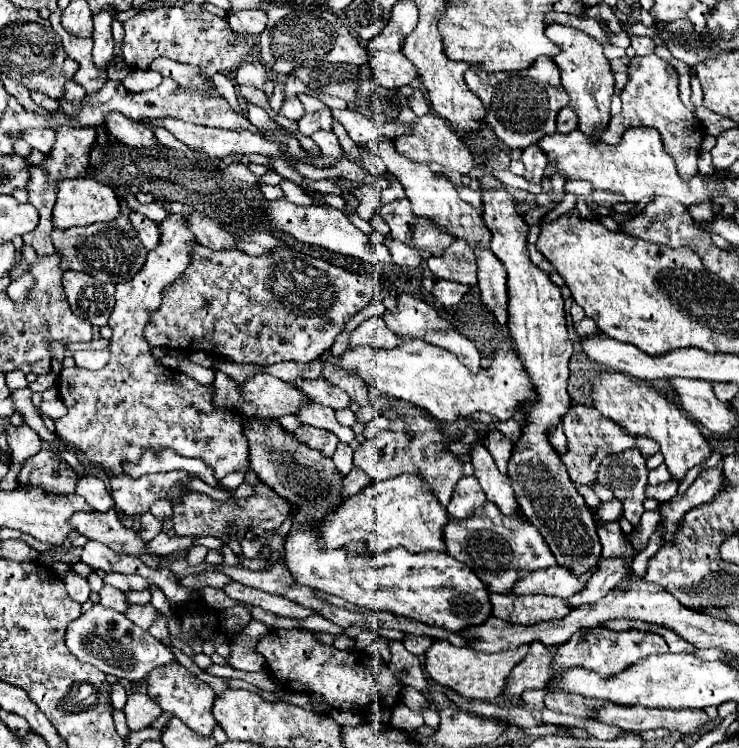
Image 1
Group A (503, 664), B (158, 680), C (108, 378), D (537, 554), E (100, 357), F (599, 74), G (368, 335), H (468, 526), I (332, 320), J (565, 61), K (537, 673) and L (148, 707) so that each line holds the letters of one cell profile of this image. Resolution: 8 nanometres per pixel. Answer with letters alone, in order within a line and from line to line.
A
B
C
D H
E
F J
G
I
K
L

